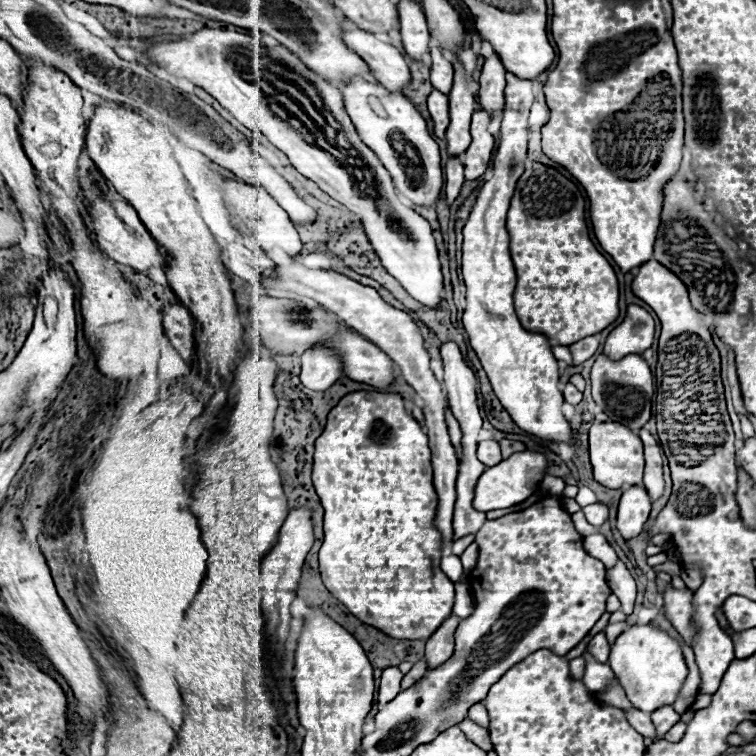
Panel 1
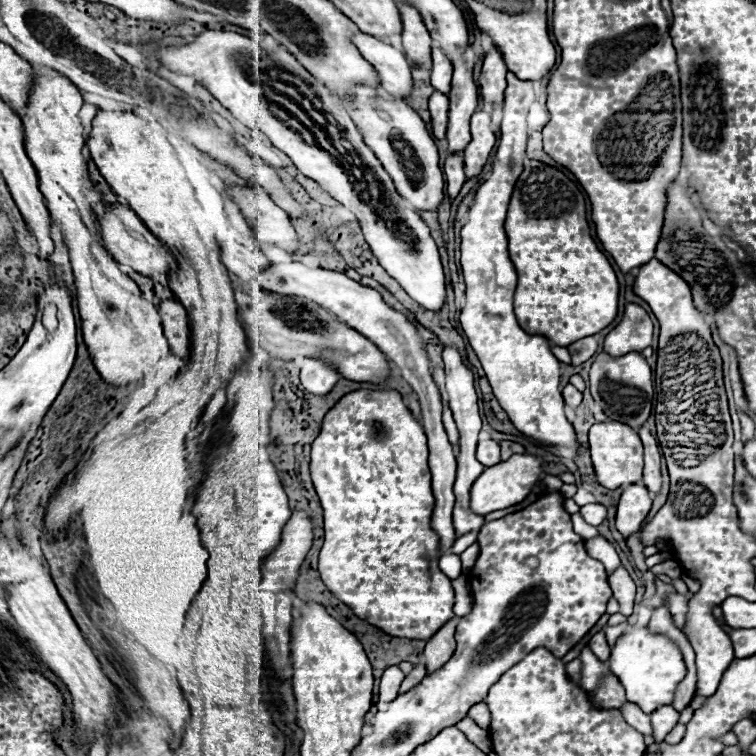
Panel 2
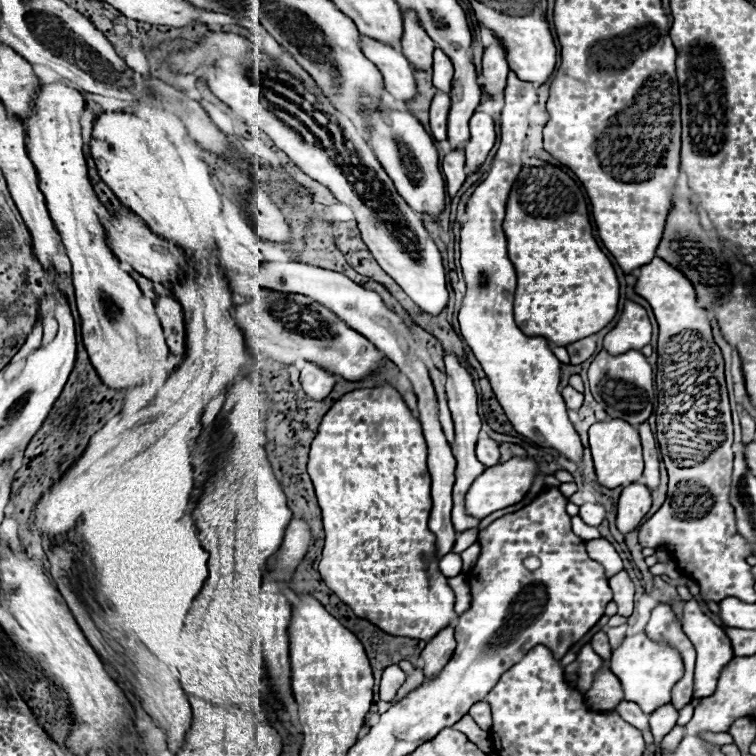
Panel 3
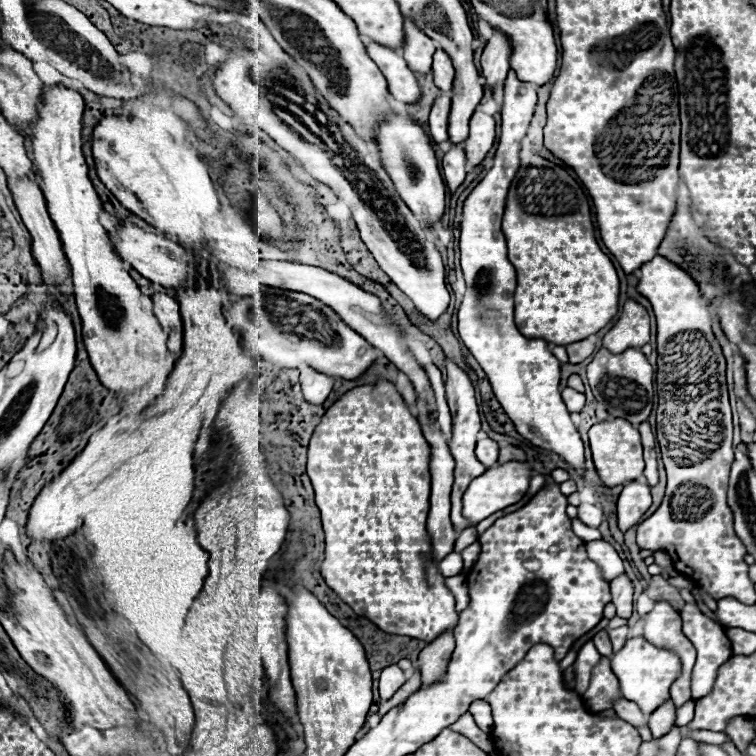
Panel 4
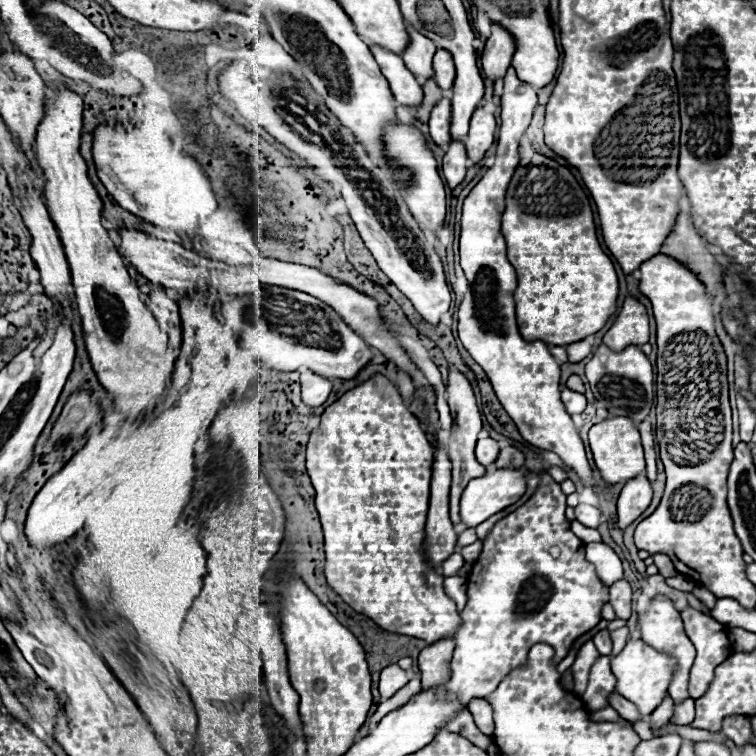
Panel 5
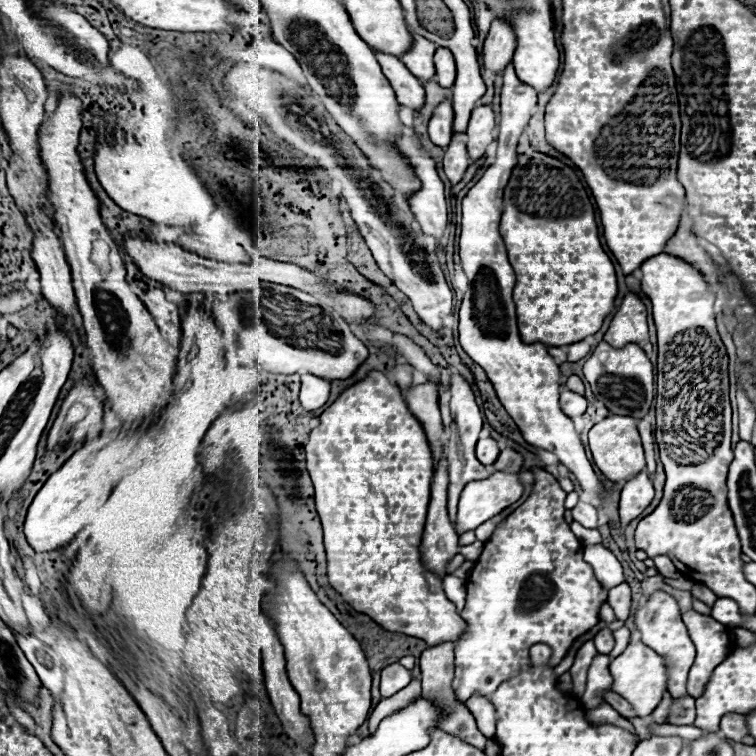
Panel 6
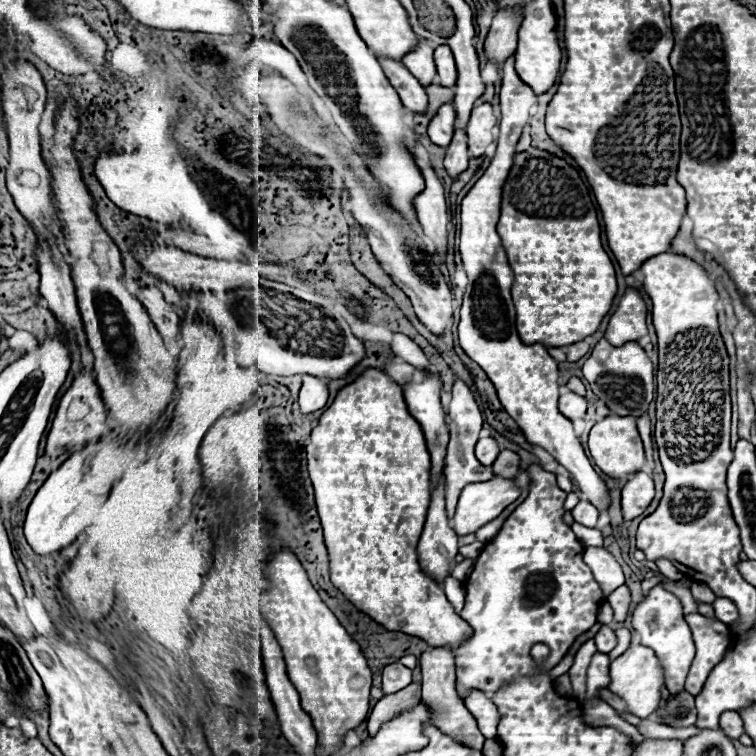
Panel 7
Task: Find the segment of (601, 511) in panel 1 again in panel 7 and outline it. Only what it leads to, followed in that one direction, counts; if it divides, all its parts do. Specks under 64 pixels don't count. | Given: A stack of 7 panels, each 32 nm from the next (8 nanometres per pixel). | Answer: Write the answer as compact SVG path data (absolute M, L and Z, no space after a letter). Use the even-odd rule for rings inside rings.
M578 502L572 508L572 516L574 516L574 522L578 522L578 524L582 524L586 528L596 528L598 510L590 502Z

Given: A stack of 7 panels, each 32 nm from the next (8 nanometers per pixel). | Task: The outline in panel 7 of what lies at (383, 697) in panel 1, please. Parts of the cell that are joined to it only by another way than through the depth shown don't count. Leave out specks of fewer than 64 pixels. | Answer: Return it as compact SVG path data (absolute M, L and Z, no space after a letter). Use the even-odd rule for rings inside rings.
M400 662L388 664L382 670L382 692L386 696L394 694L394 692L398 692L402 688L406 688L410 682L412 682L412 670L408 670L406 666L402 666Z

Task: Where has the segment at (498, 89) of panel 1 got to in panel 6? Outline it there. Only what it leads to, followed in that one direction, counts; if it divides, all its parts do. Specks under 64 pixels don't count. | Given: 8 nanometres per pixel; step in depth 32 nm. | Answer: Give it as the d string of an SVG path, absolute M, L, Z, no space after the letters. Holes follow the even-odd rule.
M502 18L492 20L490 34L484 42L484 68L502 74L516 50L516 34Z

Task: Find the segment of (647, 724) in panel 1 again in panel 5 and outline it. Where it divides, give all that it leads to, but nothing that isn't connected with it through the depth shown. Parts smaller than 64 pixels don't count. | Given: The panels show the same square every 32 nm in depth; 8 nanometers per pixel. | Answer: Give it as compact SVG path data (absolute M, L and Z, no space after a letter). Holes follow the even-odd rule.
M618 694L610 696L610 706L620 714L622 720L626 720L626 722L630 722L630 724L636 724L638 720L642 720L642 714L638 712L638 708L636 708L632 702L628 702L626 698L618 696Z

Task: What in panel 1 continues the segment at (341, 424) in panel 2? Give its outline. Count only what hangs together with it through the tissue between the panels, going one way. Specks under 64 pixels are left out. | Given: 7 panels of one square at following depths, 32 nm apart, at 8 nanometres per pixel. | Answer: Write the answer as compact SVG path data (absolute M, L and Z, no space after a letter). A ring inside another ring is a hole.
M352 392L346 394L340 404L328 414L328 422L320 438L316 440L316 452L314 452L314 468L312 468L312 480L316 494L320 496L322 508L324 508L324 544L320 548L320 572L326 588L332 592L334 598L338 598L346 608L358 616L364 624L374 624L374 628L382 628L388 636L398 636L402 640L428 640L438 624L452 612L454 604L454 584L444 576L440 569L442 558L442 534L438 528L434 528L434 512L438 506L438 496L434 492L432 484L432 452L428 446L428 436L422 432L420 424L406 414L404 402L398 394L388 392Z

